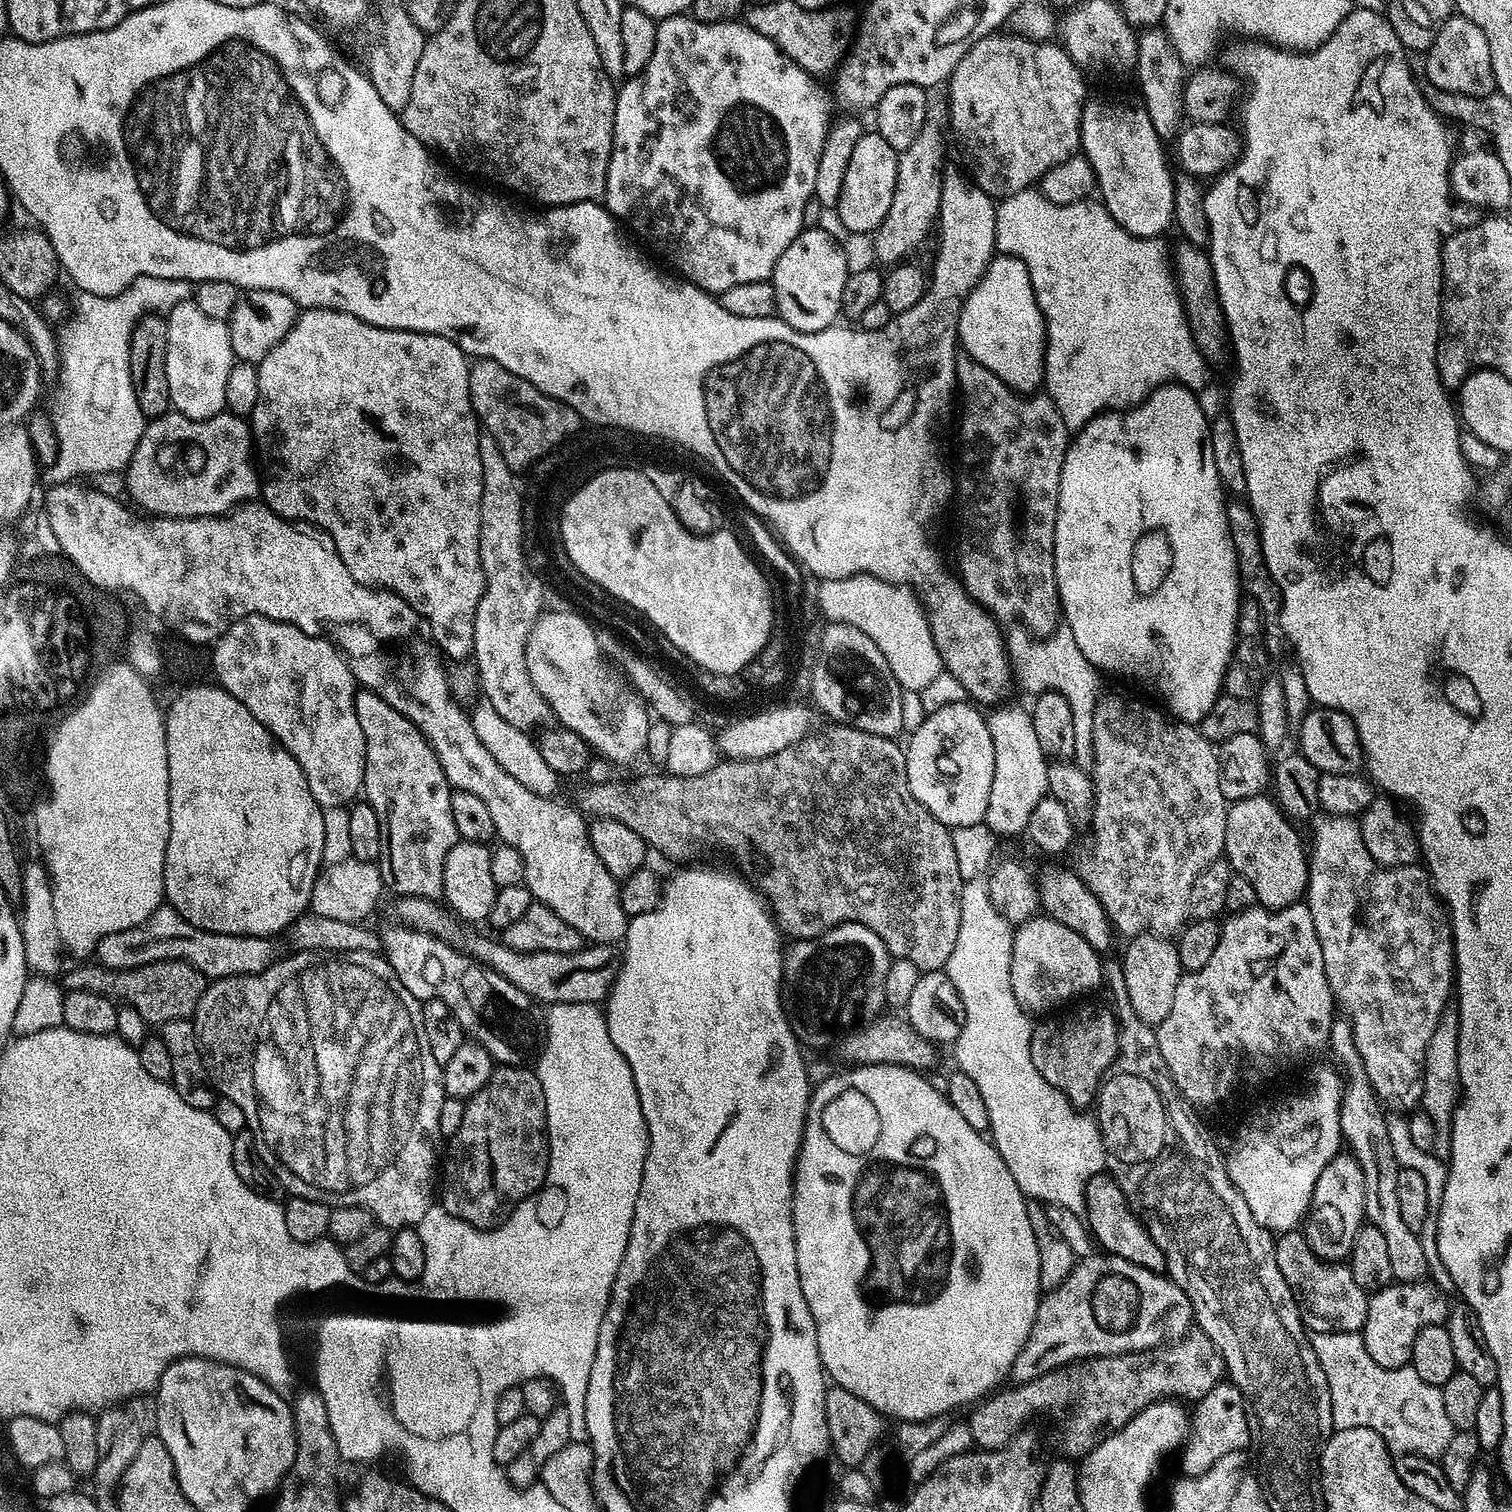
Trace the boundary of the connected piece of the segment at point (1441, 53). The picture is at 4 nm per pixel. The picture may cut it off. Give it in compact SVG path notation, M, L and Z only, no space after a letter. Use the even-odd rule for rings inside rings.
M1453 14L1445 20L1423 60L1424 72L1429 80L1427 83L1439 91L1470 96L1490 95L1496 91L1486 34L1482 34L1482 30L1478 30L1478 26L1464 16Z

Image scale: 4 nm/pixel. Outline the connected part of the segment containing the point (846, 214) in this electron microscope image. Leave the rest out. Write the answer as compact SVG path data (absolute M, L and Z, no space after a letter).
M861 134L858 138L856 152L850 154L850 166L848 176L842 178L842 190L840 191L840 203L838 213L840 220L848 224L852 232L875 233L882 218L886 218L886 210L890 210L890 202L894 198L894 182L898 178L899 155L886 142L886 138L875 134Z

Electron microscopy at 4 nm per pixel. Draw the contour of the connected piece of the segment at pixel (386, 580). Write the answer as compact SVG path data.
M305 308L297 315L294 326L288 331L286 338L282 338L282 342L278 342L278 346L274 346L274 350L270 350L270 354L266 354L266 358L262 358L262 362L256 365L256 373L258 374L258 402L254 406L250 417L251 435L254 437L258 448L260 444L260 452L265 456L264 468L262 464L262 500L263 503L268 505L268 509L271 512L276 512L286 520L315 524L321 532L326 532L330 539L335 542L342 562L346 562L346 570L350 570L350 574L354 574L354 578L359 584L365 584L366 587L377 590L395 592L396 595L403 598L404 601L415 610L417 617L422 618L423 623L424 620L428 623L428 628L432 631L432 636L436 639L437 646L440 647L450 659L465 659L464 661L467 661L472 655L472 647L474 646L474 614L478 610L478 604L484 593L484 571L482 570L482 562L480 561L480 507L482 506L482 458L480 457L480 438L482 435L482 425L480 421L476 419L475 412L472 411L469 367L469 357L465 356L463 350L460 349L454 341L445 336L426 334L425 332L407 332L406 330L398 330L397 328L379 328L370 322L362 322L362 318L354 318L354 314L335 312L329 308Z

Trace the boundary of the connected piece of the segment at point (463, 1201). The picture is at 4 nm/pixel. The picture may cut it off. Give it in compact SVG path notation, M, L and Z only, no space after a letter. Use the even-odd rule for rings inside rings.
M515 1064L496 1066L489 1081L466 1100L462 1126L447 1141L448 1153L442 1156L442 1187L438 1192L442 1207L454 1218L487 1230L497 1227L498 1219L492 1211L503 1202L504 1196L511 1194L516 1183L525 1184L524 1196L533 1196L542 1183L540 1175L548 1170L550 1159L548 1112L550 1105L542 1094L542 1082L531 1067Z

